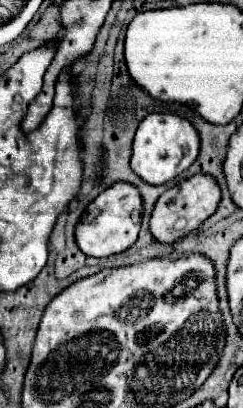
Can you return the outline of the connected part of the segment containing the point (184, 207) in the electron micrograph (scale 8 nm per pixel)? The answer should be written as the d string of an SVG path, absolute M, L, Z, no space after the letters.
M195 174L187 180L183 180L181 184L173 186L165 194L161 194L161 198L157 200L151 222L149 222L153 238L157 242L165 242L165 244L177 242L191 230L199 228L209 216L213 216L219 202L221 202L221 188L211 174Z

